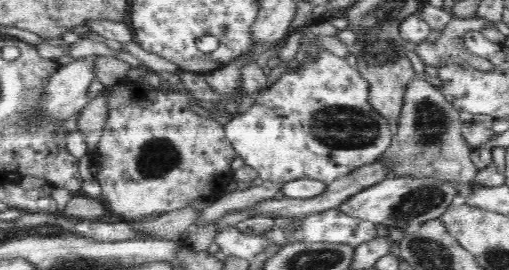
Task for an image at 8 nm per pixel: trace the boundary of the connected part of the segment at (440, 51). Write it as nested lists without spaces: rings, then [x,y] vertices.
[[[452,17],[449,24],[441,30],[436,43],[430,44],[428,40],[417,43],[415,53],[421,58],[423,64],[435,66],[445,63],[457,63],[473,66],[481,71],[491,71],[493,64],[487,58],[479,58],[471,54],[461,43],[462,36],[469,31],[480,31],[485,26],[493,26],[493,21],[481,17],[457,18]]]

